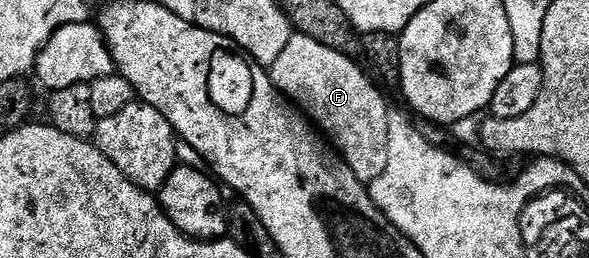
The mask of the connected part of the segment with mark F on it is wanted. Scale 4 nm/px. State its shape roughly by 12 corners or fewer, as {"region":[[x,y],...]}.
{"region":[[295,34],[282,97],[368,186],[387,170],[382,89],[354,57]]}

